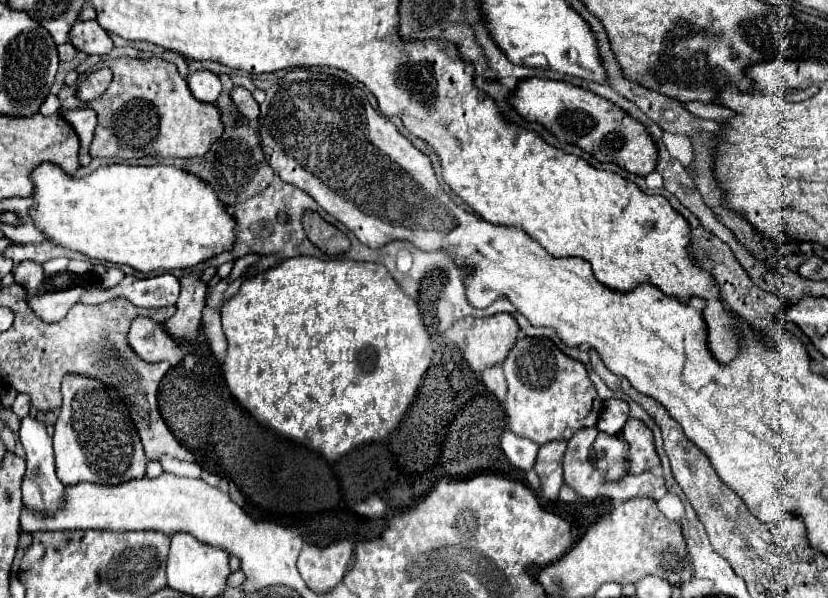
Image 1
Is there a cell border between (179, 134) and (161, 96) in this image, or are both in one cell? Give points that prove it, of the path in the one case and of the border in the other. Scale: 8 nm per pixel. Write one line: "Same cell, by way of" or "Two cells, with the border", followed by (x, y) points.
Same cell, by way of (173, 124), (170, 104)

